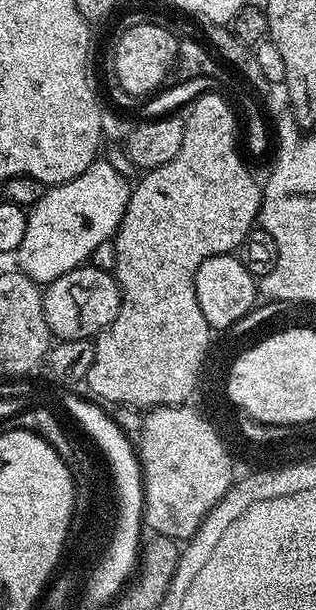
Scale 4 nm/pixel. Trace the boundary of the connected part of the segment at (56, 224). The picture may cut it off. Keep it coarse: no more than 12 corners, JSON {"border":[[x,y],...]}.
{"border":[[105,161],[27,211],[18,270],[46,285],[118,231],[129,180]]}

